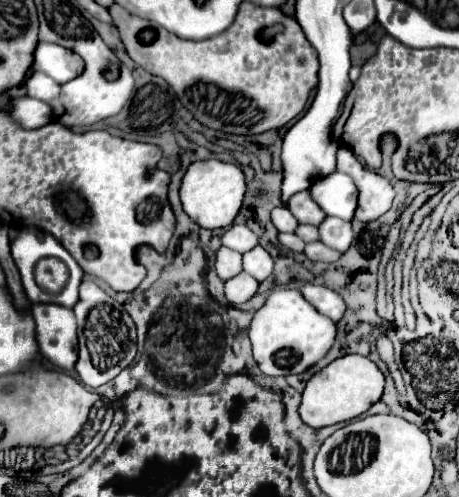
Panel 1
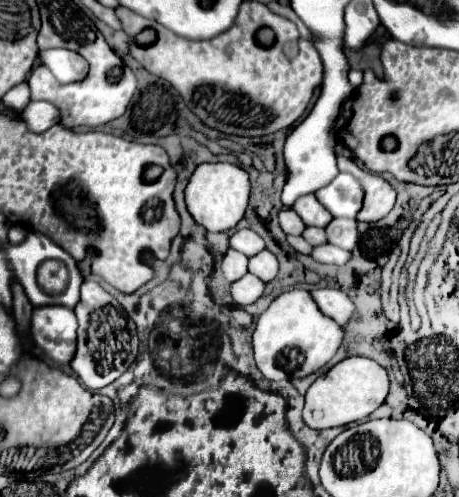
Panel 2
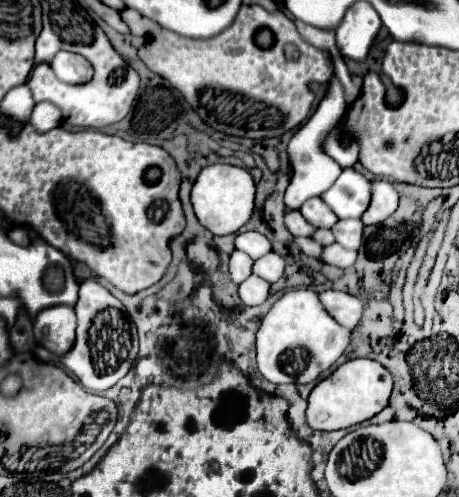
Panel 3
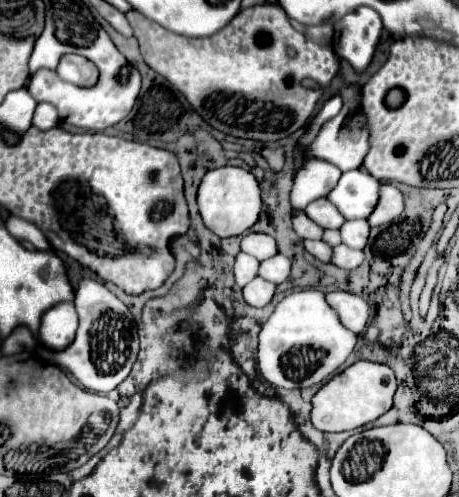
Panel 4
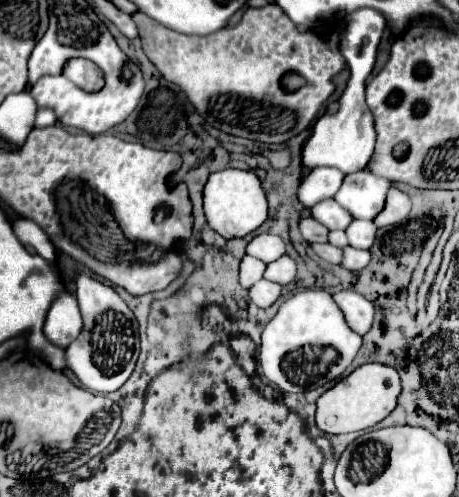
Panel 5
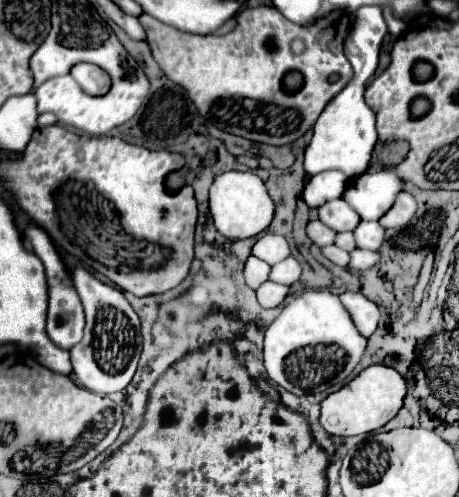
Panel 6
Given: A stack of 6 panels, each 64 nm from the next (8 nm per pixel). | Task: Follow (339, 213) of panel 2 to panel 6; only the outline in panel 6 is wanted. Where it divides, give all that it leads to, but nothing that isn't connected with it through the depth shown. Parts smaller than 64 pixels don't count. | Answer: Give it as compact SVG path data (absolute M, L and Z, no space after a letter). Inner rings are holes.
M378 170L362 174L350 184L342 198L360 214L362 220L380 220L404 190L404 180L392 170Z

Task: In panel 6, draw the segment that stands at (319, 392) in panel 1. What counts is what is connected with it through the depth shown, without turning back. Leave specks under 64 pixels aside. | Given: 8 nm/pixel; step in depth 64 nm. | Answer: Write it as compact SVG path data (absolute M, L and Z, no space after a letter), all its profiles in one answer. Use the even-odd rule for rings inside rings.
M368 366L348 386L330 394L322 402L320 424L332 436L358 436L382 428L402 408L406 396L406 380L390 366Z

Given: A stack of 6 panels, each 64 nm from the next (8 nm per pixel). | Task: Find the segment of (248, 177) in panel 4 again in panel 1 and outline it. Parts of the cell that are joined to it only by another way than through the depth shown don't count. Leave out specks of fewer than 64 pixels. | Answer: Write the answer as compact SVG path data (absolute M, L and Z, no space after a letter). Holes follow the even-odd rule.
M200 160L190 164L188 172L182 178L180 188L180 200L184 206L184 212L202 228L216 230L216 228L228 228L234 218L238 216L242 208L246 192L246 178L240 166L226 164L220 160Z

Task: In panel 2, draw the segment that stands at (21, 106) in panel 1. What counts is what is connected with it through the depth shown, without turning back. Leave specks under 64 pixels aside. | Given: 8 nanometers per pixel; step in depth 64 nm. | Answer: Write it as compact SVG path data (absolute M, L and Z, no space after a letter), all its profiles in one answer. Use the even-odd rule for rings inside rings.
M30 102L20 118L32 132L44 132L60 122L60 110L48 102Z

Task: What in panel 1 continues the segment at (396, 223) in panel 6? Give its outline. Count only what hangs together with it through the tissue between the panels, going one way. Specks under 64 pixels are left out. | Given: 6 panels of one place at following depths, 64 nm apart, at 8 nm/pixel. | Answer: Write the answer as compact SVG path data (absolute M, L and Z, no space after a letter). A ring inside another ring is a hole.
M342 146L338 150L338 172L350 174L360 190L358 196L358 208L356 218L362 222L370 222L380 218L384 212L390 210L394 200L394 188L392 184L382 178L380 174L364 168L350 148Z

